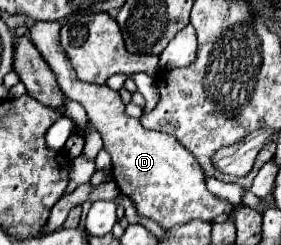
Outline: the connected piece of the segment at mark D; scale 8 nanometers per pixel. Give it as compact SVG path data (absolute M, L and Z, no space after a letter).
M38 21L30 29L30 39L36 49L42 53L48 67L54 71L58 87L68 99L78 101L90 119L90 125L102 135L104 149L112 157L112 175L116 185L124 195L134 201L138 215L156 221L160 227L170 229L176 225L184 225L192 219L200 219L212 223L220 213L230 213L232 205L216 199L204 183L204 173L190 155L172 135L162 131L148 131L140 125L140 119L132 119L124 113L124 103L116 91L106 85L90 85L78 81L74 69L60 47L60 23Z

